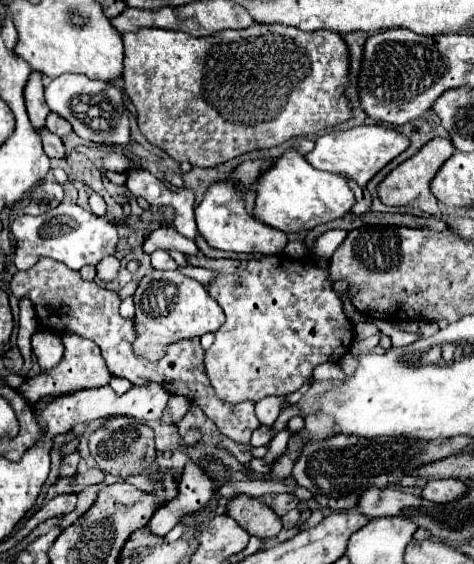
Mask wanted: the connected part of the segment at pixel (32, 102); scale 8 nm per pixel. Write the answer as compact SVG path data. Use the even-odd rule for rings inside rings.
M33 71L29 81L27 81L25 105L27 105L27 113L29 113L29 119L31 119L33 127L37 131L45 129L45 119L51 113L51 109L47 107L45 97L43 97L43 83L41 83L41 73L39 71Z

